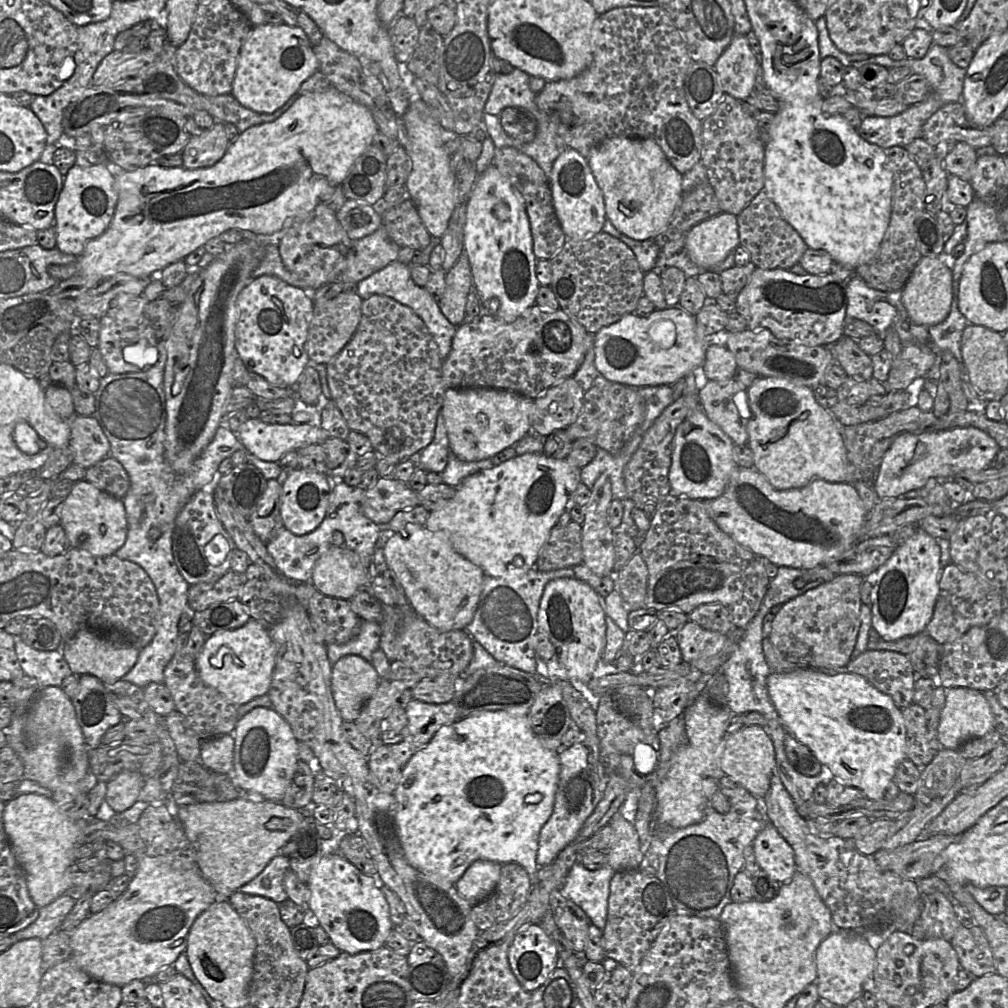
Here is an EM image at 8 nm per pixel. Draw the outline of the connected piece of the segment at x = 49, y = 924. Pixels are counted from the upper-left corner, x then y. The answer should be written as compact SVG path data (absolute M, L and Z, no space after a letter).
M62 895L49 905L39 908L38 918L27 928L13 934L19 941L38 938L45 940L50 934L57 931L60 925L70 913L76 900L68 895Z

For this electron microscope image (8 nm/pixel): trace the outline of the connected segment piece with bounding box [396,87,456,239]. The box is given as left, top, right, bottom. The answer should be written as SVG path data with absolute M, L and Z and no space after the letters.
M415 89L410 92L410 105L398 118L398 143L403 146L412 162L412 169L405 184L407 197L414 203L423 225L432 239L440 239L449 224L456 204L455 174L445 149L445 131L429 106Z

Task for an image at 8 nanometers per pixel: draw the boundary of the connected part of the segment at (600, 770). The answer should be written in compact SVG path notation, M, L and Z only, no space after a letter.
M581 731L571 747L560 750L559 764L553 812L540 830L536 857L538 867L552 863L566 846L575 841L581 827L603 798L608 784L605 768L600 762L598 736L590 736Z

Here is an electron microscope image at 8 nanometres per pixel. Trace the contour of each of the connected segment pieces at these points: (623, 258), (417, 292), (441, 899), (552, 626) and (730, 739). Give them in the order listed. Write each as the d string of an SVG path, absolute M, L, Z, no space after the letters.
M599 232L585 240L567 239L550 263L552 278L549 287L560 309L579 322L589 334L596 334L624 315L634 313L643 295L645 273L633 251L607 233Z
M393 261L383 269L356 284L355 292L363 300L372 295L382 295L410 308L425 324L428 332L437 345L439 357L444 361L451 351L452 340L457 326L452 325L441 313L437 301L424 289L418 287L410 276L407 264Z
M347 739L344 742L341 740L341 744L338 745L338 749L333 749L332 743L329 746L325 746L327 757L324 758L323 766L320 766L320 768L323 772L331 775L342 790L353 798L357 820L357 833L365 840L368 852L377 866L378 875L383 884L393 891L403 902L406 917L413 922L420 940L443 957L450 975L448 990L459 989L468 974L469 954L480 932L471 918L472 905L458 893L453 884L441 876L423 873L408 863L400 843L398 828L395 822L396 799L394 795L380 790L378 782L369 770L367 757L364 757L354 749Z
M557 578L549 581L543 591L537 614L538 630L545 633L554 645L558 661L566 669L569 677L587 684L593 677L597 664L602 660L606 646L606 615L604 598L585 582L573 578Z
M744 726L740 731L725 737L723 748L719 751L719 765L724 775L763 800L770 788L771 777L776 773L773 742L762 727Z

